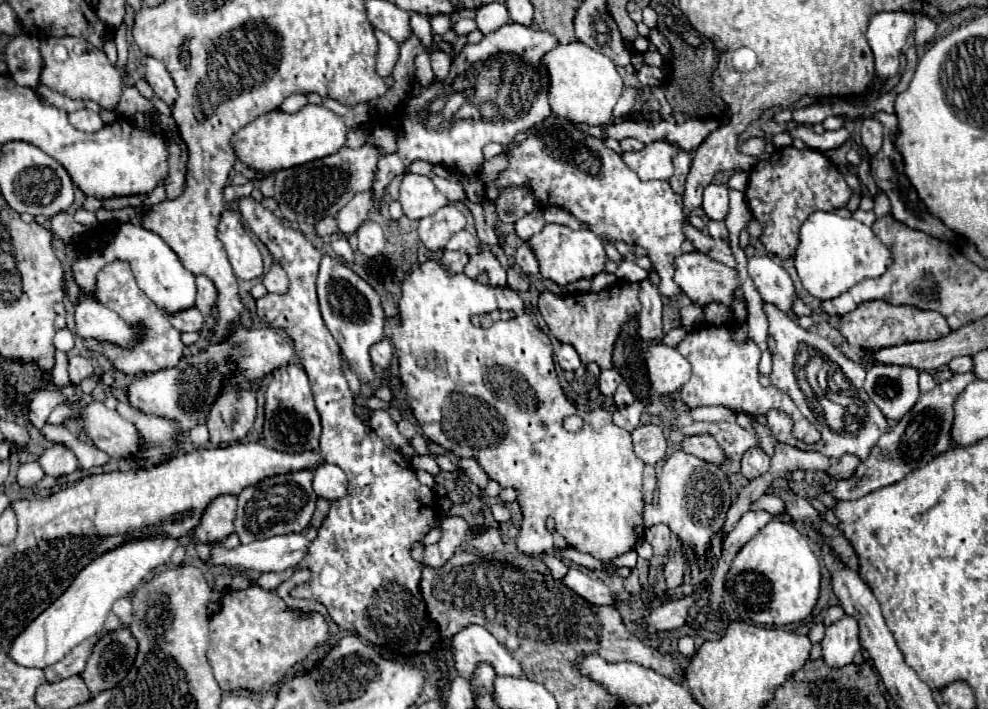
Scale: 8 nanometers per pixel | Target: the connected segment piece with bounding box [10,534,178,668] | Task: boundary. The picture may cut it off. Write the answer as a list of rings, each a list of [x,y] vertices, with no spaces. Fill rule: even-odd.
[[[156,534],[150,538],[138,538],[124,542],[80,570],[80,576],[68,586],[68,590],[50,604],[28,628],[12,642],[10,656],[22,666],[30,668],[46,668],[58,660],[62,660],[76,644],[86,640],[88,636],[96,636],[102,632],[102,624],[112,610],[112,604],[118,598],[124,598],[136,590],[136,586],[158,566],[166,564],[176,548],[178,540]]]

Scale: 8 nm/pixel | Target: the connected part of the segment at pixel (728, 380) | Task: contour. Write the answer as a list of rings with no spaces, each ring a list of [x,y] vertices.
[[[706,324],[698,332],[688,332],[686,338],[676,346],[682,356],[688,358],[692,364],[692,378],[680,388],[680,398],[684,406],[698,408],[698,406],[726,406],[734,412],[748,412],[750,416],[766,414],[772,408],[784,408],[784,412],[792,414],[796,426],[796,438],[814,444],[820,440],[820,432],[814,424],[810,424],[802,412],[796,408],[792,398],[778,388],[762,388],[758,382],[758,362],[760,362],[760,348],[750,340],[738,340],[728,326],[712,326]]]

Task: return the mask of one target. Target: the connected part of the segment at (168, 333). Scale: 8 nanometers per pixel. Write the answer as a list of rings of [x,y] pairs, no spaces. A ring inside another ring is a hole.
[[[114,260],[98,272],[96,280],[98,280],[98,292],[96,292],[98,300],[104,306],[116,310],[124,320],[128,320],[132,324],[140,324],[146,330],[144,330],[144,336],[136,342],[136,348],[132,348],[132,350],[116,348],[114,344],[96,344],[96,340],[82,340],[82,344],[88,350],[104,354],[114,364],[116,370],[120,370],[128,376],[140,376],[140,374],[158,372],[158,370],[176,366],[180,362],[182,350],[184,350],[184,344],[180,340],[180,332],[170,324],[166,314],[160,312],[160,308],[152,300],[148,300],[148,296],[138,288],[136,278],[130,270],[130,264],[126,260]]]

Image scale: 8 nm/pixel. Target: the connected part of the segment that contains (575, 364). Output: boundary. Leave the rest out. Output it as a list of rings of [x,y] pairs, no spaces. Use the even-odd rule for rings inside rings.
[[[562,344],[562,348],[560,348],[556,358],[558,358],[558,364],[562,366],[562,370],[578,370],[580,364],[582,364],[578,352],[570,344]]]

